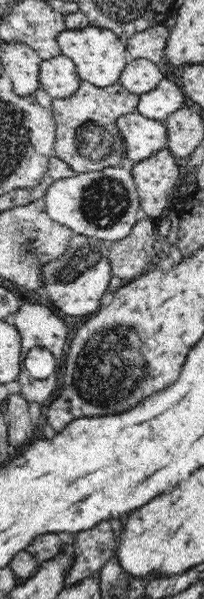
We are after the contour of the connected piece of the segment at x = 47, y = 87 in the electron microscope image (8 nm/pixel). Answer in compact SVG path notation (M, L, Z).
M66 56L40 62L42 89L54 99L71 97L81 82L76 64Z

